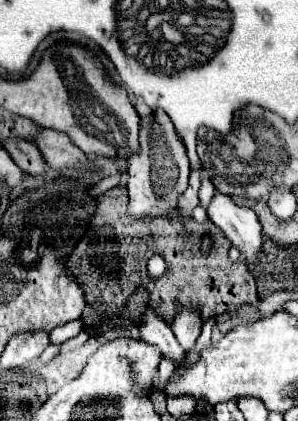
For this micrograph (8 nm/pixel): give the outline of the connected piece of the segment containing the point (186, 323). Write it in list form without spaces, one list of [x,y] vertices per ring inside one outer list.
[[[177,311],[175,321],[171,323],[171,329],[175,333],[175,337],[179,339],[181,347],[185,351],[189,351],[197,337],[201,335],[201,315],[199,311]]]

